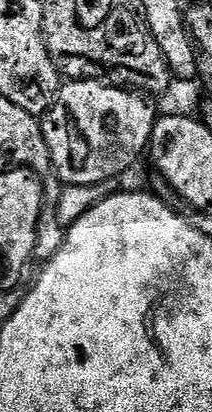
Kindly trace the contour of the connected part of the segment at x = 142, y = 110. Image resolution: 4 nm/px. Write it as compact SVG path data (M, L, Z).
M83 77L81 81L82 82L67 81L58 92L57 105L60 108L49 110L41 119L44 140L50 149L50 166L52 167L52 170L55 170L55 172L58 173L58 178L60 180L59 183L61 183L62 186L100 186L103 184L110 184L110 181L112 181L113 178L118 178L125 172L125 170L132 169L133 166L137 164L138 157L140 157L141 154L143 157L143 155L147 153L150 144L150 137L154 131L154 123L156 121L154 106L150 103L153 101L151 101L145 93L135 92L129 88L123 88L120 86L112 86L109 81L106 80L95 80L93 78Z

